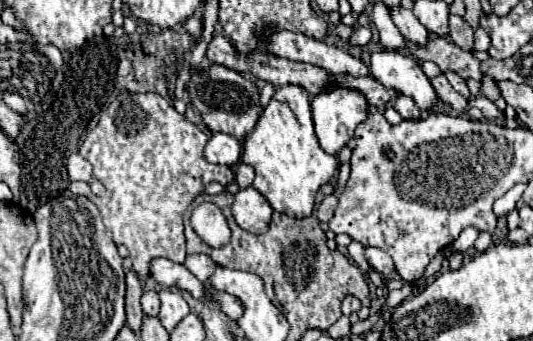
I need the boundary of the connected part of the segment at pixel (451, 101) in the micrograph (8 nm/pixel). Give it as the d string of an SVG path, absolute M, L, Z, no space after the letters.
M444 75L434 77L434 79L432 79L432 85L434 85L438 97L440 97L448 107L452 107L456 113L466 111L466 107L468 107L468 99L464 99L460 93L456 93Z

